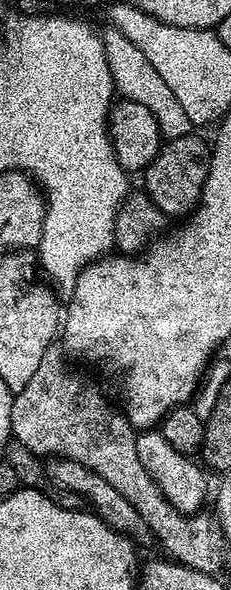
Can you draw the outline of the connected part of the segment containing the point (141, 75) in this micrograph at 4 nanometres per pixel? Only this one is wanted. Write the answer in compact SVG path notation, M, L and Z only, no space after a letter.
M114 26L103 29L102 39L115 91L125 100L133 100L146 106L146 110L154 114L154 122L158 122L158 130L165 141L189 135L194 126L186 116L186 110L182 110L182 105L170 86L166 86L165 79L158 74L158 70L154 70L150 58L146 58L146 54L138 50L138 46L134 46L134 42L130 42L130 38L126 38L126 34L122 34Z

